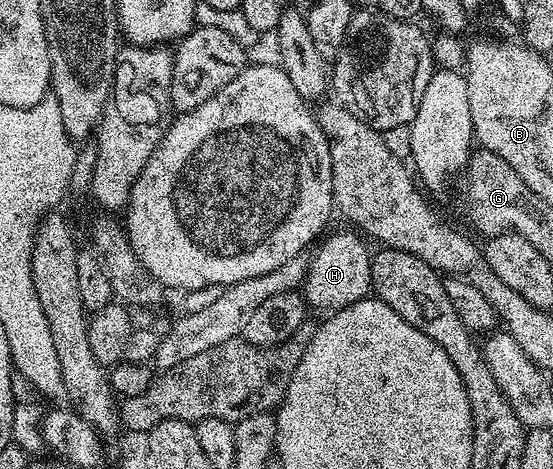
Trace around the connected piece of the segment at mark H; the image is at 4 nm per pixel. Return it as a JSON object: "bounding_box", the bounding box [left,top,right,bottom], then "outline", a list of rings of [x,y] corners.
{"bounding_box":[303,231,372,310],"outline":[[[354,231],[337,232],[333,235],[326,235],[321,241],[321,245],[315,252],[313,258],[310,257],[306,267],[305,281],[303,283],[303,297],[306,303],[313,309],[327,308],[326,310],[341,309],[357,303],[359,300],[368,297],[372,291],[370,260],[372,258],[368,251],[366,241]]]}

